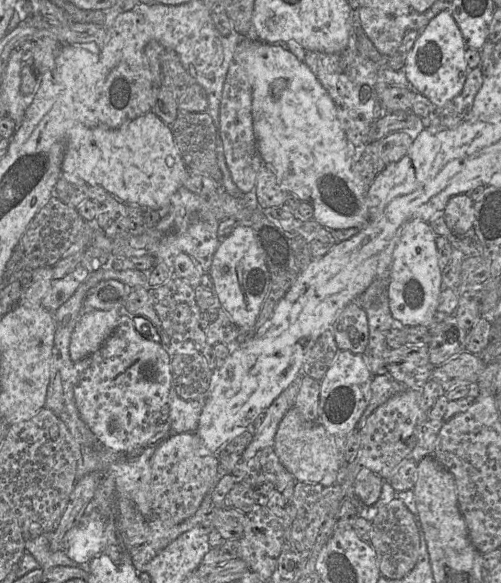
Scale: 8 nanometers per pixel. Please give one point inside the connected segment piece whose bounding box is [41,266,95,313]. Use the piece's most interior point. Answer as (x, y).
(61, 290)

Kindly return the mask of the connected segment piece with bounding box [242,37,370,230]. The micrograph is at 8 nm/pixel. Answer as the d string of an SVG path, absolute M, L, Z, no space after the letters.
M255 38L242 43L242 46L246 46L243 59L252 87L253 128L263 164L273 170L289 194L313 206L313 219L326 229L363 226L370 216L368 196L355 173L355 163L348 154L348 140L333 100L307 65L298 60L286 46L268 44Z

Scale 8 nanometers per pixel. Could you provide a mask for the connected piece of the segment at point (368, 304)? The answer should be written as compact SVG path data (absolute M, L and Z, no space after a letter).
M389 269L376 274L371 284L354 300L366 312L369 341L363 353L373 375L386 374L384 351L386 336L391 329L404 329L404 325L391 314L388 300Z

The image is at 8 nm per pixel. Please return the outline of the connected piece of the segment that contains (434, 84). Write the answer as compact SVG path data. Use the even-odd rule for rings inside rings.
M447 11L434 16L419 32L408 52L403 72L409 84L436 106L444 106L463 89L469 68L465 60L466 45L463 36Z

